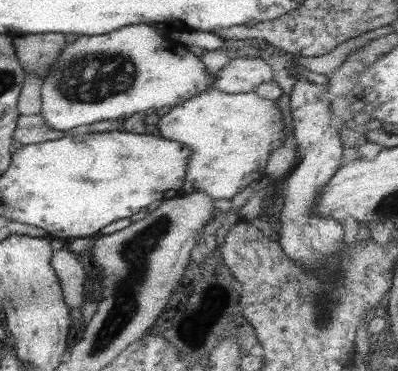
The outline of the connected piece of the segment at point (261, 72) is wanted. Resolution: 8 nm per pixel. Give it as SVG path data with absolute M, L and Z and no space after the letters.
M235 58L215 75L214 89L229 94L243 94L275 79L273 70L264 59Z

